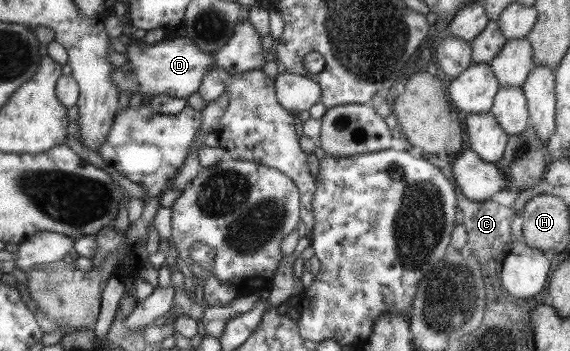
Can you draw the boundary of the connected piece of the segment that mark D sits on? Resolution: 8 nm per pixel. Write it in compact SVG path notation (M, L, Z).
M177 37L170 40L161 39L155 44L145 44L142 40L131 39L131 42L127 44L127 50L125 59L127 62L123 66L113 66L111 70L111 81L115 81L115 87L119 89L119 94L132 95L139 91L140 95L169 95L173 99L187 99L189 95L197 92L199 84L201 84L201 78L203 74L209 70L209 68L215 67L213 54L205 54L199 49L193 41L189 41L187 37Z

